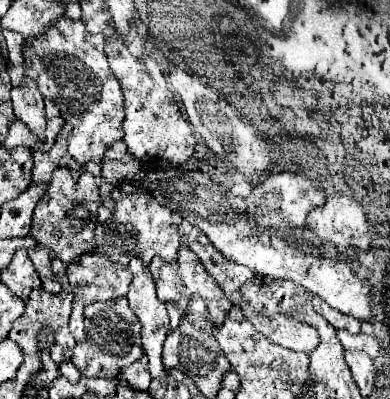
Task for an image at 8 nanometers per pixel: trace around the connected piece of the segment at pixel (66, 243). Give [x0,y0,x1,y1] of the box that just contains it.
[30,168,100,262]

